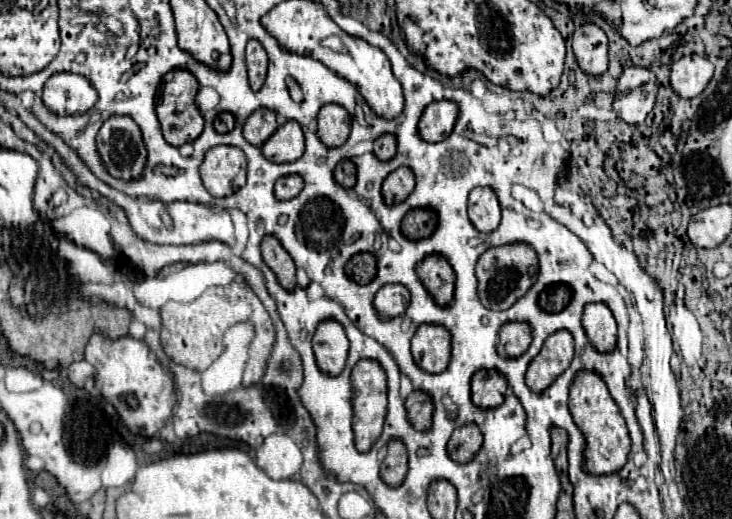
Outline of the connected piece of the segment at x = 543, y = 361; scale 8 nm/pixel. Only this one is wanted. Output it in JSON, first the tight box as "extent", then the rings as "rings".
{"extent":[527,329,573,391],"rings":[[[567,329],[549,335],[527,369],[527,385],[531,391],[549,387],[573,359],[573,335]]]}

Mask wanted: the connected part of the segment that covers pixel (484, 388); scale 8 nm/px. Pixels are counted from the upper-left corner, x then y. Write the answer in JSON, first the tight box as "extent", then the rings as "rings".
{"extent":[471,369,507,409],"rings":[[[479,369],[471,379],[471,399],[477,407],[489,409],[503,403],[507,379],[495,369]]]}

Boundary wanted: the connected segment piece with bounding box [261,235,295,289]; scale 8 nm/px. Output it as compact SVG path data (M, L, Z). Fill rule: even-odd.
M267 235L261 243L261 251L263 251L263 261L275 271L279 283L285 289L293 289L295 287L295 263L291 255L285 251L285 247L279 243L279 239L275 239L273 235Z

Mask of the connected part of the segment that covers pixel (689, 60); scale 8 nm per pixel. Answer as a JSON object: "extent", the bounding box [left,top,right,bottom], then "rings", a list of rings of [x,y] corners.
{"extent":[671,57,713,99],"rings":[[[681,57],[671,67],[671,87],[683,99],[697,97],[713,77],[713,63],[707,57]]]}

